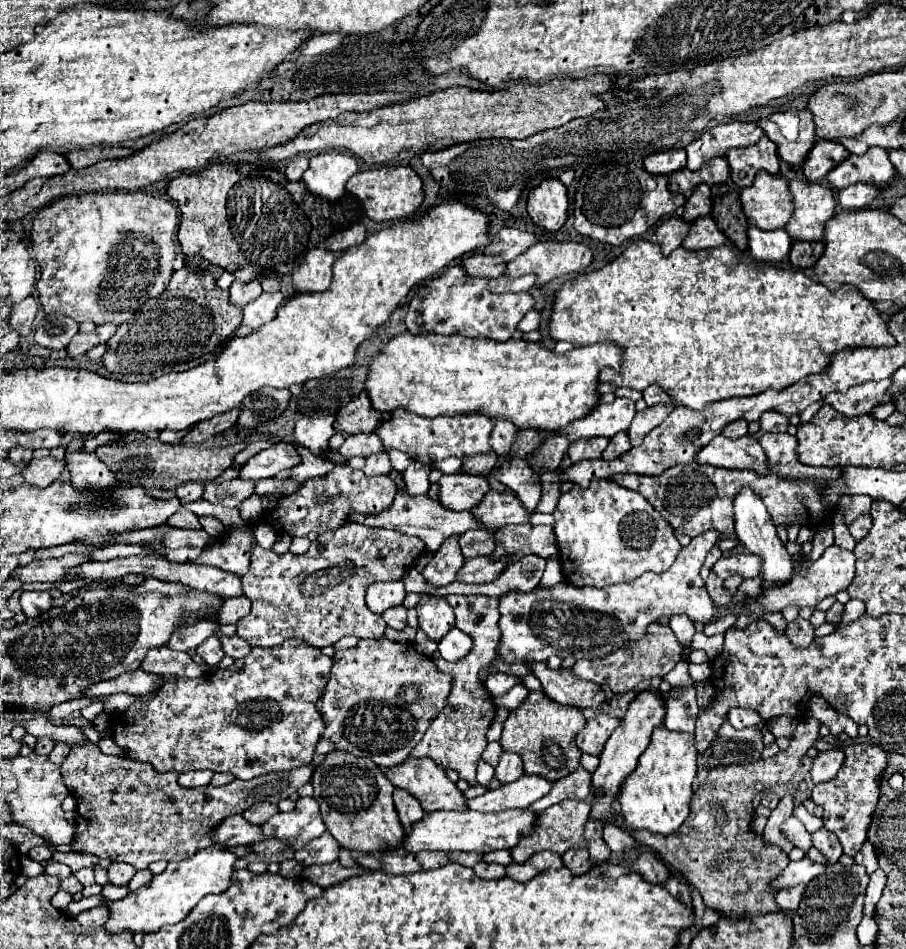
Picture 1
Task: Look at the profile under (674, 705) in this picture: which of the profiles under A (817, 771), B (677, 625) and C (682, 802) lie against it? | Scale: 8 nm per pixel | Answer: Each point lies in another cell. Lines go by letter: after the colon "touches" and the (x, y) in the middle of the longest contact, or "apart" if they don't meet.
A: apart
B: apart
C: touches (677, 731)

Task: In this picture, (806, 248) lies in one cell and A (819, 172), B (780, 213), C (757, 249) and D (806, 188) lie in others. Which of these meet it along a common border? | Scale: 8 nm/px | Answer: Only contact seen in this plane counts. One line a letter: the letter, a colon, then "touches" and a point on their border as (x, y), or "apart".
A: apart
B: apart
C: touches (790, 249)
D: touches (807, 241)

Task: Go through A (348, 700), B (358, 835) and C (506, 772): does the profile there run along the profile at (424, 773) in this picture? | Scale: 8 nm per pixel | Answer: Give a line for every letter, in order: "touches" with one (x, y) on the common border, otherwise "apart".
A: touches (396, 763)
B: touches (388, 779)
C: apart

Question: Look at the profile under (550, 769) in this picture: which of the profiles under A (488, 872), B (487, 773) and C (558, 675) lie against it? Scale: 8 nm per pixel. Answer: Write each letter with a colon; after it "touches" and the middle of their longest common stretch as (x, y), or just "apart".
A: apart
B: apart
C: touches (562, 703)

